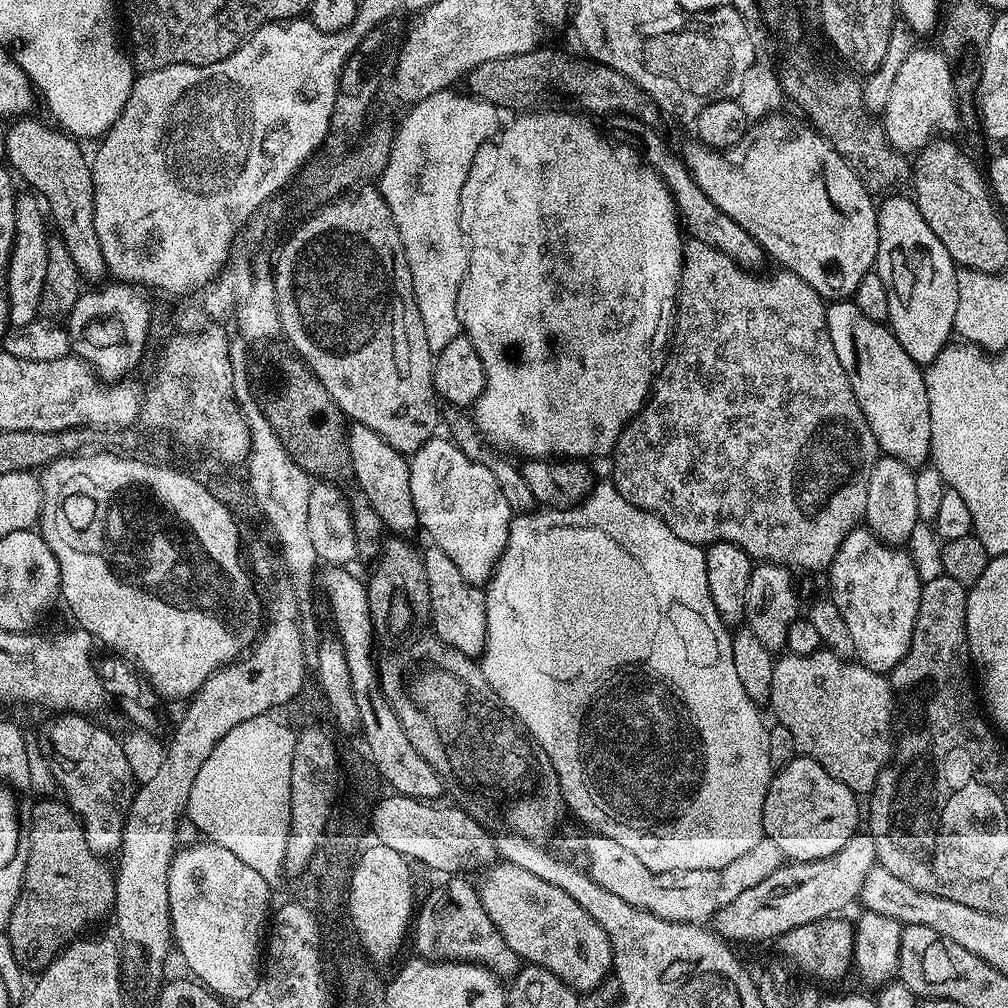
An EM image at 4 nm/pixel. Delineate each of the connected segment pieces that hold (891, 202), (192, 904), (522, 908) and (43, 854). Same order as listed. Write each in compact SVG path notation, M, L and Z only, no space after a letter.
M888 194L883 197L884 201L879 201L876 210L876 221L878 222L878 254L876 255L876 267L874 271L882 278L882 282L886 286L886 298L890 298L890 314L886 321L892 333L898 338L898 342L902 346L902 350L906 350L906 354L910 354L910 358L914 358L914 362L921 366L927 366L932 363L934 358L938 358L938 354L953 339L954 329L956 327L956 311L958 310L958 278L956 277L958 265L952 260L950 254L947 253L945 246L938 240L937 234L930 230L929 223L922 218L922 213L911 195L892 196L896 194Z
M201 841L181 847L172 857L168 875L173 941L195 979L229 1002L252 997L262 984L263 946L270 920L271 883L258 870L251 869L224 846Z
M496 862L483 870L478 880L480 901L490 914L490 922L506 938L525 965L537 964L566 982L577 994L595 993L596 988L613 971L612 947L606 930L566 890L550 886L543 878L521 870L519 866Z
M63 799L40 800L32 808L32 821L26 824L28 857L24 881L9 916L6 934L14 950L14 958L28 974L39 974L56 957L65 944L81 935L87 924L96 924L116 906L116 878L105 861L90 850L78 817Z

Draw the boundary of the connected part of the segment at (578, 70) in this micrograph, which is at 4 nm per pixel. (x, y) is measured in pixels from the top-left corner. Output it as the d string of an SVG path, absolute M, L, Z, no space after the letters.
M537 46L532 52L514 54L501 60L487 60L478 67L469 69L466 75L466 81L468 81L467 91L478 100L485 100L488 104L495 104L497 109L500 110L505 110L504 108L528 110L533 106L539 105L536 104L539 100L544 100L547 96L552 96L557 92L560 96L569 96L577 104L573 104L577 109L583 110L588 114L593 114L592 112L608 112L607 114L615 114L617 116L633 116L643 120L649 126L657 123L655 121L656 116L658 117L656 105L649 101L646 90L642 90L642 86L638 86L633 80L626 78L626 74L622 74L605 64L597 64L591 58L575 60L574 57L567 56L564 52L555 52L552 48L544 47Z

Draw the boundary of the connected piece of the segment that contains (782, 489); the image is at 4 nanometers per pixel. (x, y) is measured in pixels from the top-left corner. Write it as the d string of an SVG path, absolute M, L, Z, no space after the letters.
M689 239L689 240L688 240L688 241L687 241L687 243L685 243L685 245L684 245L684 261L683 261L683 262L682 262L682 266L681 266L681 267L680 267L680 291L679 291L679 292L677 292L677 293L676 293L676 306L675 306L675 309L674 309L674 331L673 331L673 332L672 332L672 333L671 333L671 336L670 336L670 341L671 341L671 340L672 340L672 349L670 349L670 350L669 350L669 352L668 352L668 357L666 357L666 358L665 358L665 360L664 360L664 357L663 357L663 360L662 360L662 367L661 367L661 368L660 368L660 369L659 369L659 371L657 371L657 373L656 373L656 375L655 375L655 377L654 377L654 383L653 383L653 385L652 385L652 390L651 390L651 393L650 393L650 395L649 395L649 397L648 397L648 399L647 399L647 400L645 400L645 402L644 402L644 406L643 406L643 408L641 408L641 409L640 409L640 411L639 411L639 412L637 412L637 413L636 413L636 415L635 415L635 417L634 417L634 418L633 418L633 420L632 420L632 421L631 421L631 422L629 422L629 423L628 423L628 424L627 424L627 426L626 426L626 427L625 427L625 428L624 428L624 429L623 429L623 430L622 430L622 434L621 434L621 435L620 435L620 437L619 437L619 438L618 438L618 442L617 442L617 443L616 443L616 447L615 447L615 448L613 448L613 449L612 449L612 451L611 451L611 453L610 453L610 457L611 457L611 460L612 460L612 471L611 471L611 473L610 473L610 483L611 483L611 484L612 484L612 485L614 485L614 487L616 487L616 489L617 489L617 490L618 490L618 494L622 494L622 498L626 498L626 502L630 502L630 503L631 503L631 504L633 504L633 505L634 505L634 506L638 506L638 507L639 507L639 508L641 508L641 509L642 509L642 510L646 510L646 511L647 511L647 512L653 512L653 514L655 514L655 515L656 515L656 516L661 516L661 518L663 518L663 519L664 519L664 521L665 521L665 522L666 522L666 526L670 526L670 530L674 530L674 534L678 534L678 538L686 538L686 542L690 542L690 543L691 543L691 544L699 544L699 545L701 545L701 546L707 546L707 545L709 545L709 544L713 544L713 543L714 543L714 542L718 542L718 541L719 541L719 540L725 540L725 541L726 541L726 542L734 542L734 546L738 546L738 547L739 547L739 548L741 548L741 549L742 549L742 550L746 550L746 554L747 554L747 555L748 555L748 556L750 556L750 557L752 557L752 559L753 559L753 561L756 561L756 562L769 562L769 563L772 563L772 564L783 564L783 565L785 565L785 566L787 566L787 567L789 567L789 568L791 568L791 569L793 569L793 570L799 570L799 568L805 568L805 570L806 570L806 571L808 571L808 572L820 572L820 573L823 573L823 572L824 572L824 571L825 571L825 570L827 570L827 568L828 568L828 567L830 567L830 566L831 566L831 565L832 565L832 559L833 559L833 558L834 558L834 554L838 554L838 548L839 548L839 547L840 547L840 546L842 546L842 542L843 542L843 541L844 541L844 539L845 539L845 538L846 538L846 536L847 536L847 535L848 535L848 534L850 534L850 533L851 533L851 532L852 532L852 531L854 531L854 530L855 530L855 529L856 529L856 527L858 527L858 525L859 525L859 524L860 524L860 523L861 523L861 521L863 521L863 520L864 520L864 511L865 511L865 510L866 510L866 490L867 490L867 489L869 489L869 487L870 487L870 472L871 472L871 471L872 471L872 470L874 470L874 466L875 466L875 465L876 465L876 461L877 461L877 459L878 459L878 449L877 449L877 447L876 447L876 439L875 439L875 438L874 438L874 434L873 434L873 433L872 433L872 431L871 431L871 430L870 430L870 426L869 426L869 425L868 425L868 423L867 423L867 422L866 422L866 418L865 418L865 417L864 417L864 415L863 415L863 414L862 414L862 406L858 406L858 398L854 398L854 390L853 390L853 389L852 389L852 387L851 387L851 386L850 386L850 378L846 378L846 370L842 370L842 362L838 362L838 354L834 354L834 342L830 342L830 330L829 330L829 329L828 329L828 323L827 323L827 322L826 322L826 314L827 314L827 313L828 313L828 310L827 310L827 307L826 307L826 301L825 301L825 299L824 299L824 297L822 297L822 296L820 296L820 295L819 295L819 294L818 294L818 293L816 293L816 291L815 291L815 290L814 290L814 286L810 286L810 285L809 285L809 284L807 284L807 283L806 283L806 282L802 282L802 278L798 278L798 274L794 274L794 273L793 273L793 272L790 272L790 271L787 271L787 270L776 270L776 273L774 273L774 274L773 274L773 276L760 276L760 275L764 275L764 274L757 274L757 273L756 273L756 272L755 272L755 271L752 271L752 270L749 270L749 269L747 269L747 268L740 268L740 267L739 267L739 266L738 266L738 265L737 265L737 264L736 264L736 263L735 263L735 262L734 262L734 261L732 261L732 260L731 260L731 259L730 259L730 258L726 258L726 254L722 254L722 253L721 253L721 252L719 252L719 251L718 251L718 250L714 250L714 246L706 246L706 242L698 242L698 241L697 241L697 240L693 240L693 239Z

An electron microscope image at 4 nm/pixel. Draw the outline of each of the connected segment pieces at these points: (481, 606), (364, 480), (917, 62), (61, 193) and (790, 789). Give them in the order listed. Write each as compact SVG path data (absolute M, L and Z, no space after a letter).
M428 546L428 549L423 549L422 555L424 557L424 569L426 570L426 586L430 590L430 602L426 608L427 611L432 611L431 631L438 639L449 644L454 650L473 658L479 657L486 646L485 589L462 578L461 571L454 566L452 559L442 549Z
M352 424L346 432L346 447L351 475L356 475L359 491L367 498L368 504L374 506L378 518L382 518L385 529L401 538L407 532L417 531L418 523L415 514L413 495L410 492L409 461L405 453L394 450L390 442L378 438L370 426Z
M913 47L910 54L906 54L906 62L898 69L898 74L890 77L892 85L888 88L888 97L884 100L884 116L882 123L886 138L892 143L897 152L905 154L915 153L925 144L940 134L952 134L960 124L960 112L952 101L954 97L954 72L950 67L947 56L943 52L932 48Z
M16 118L9 123L12 125L4 136L4 152L8 155L7 167L19 179L21 176L41 201L44 199L48 203L46 212L51 223L52 220L56 223L55 233L66 242L66 250L70 250L70 258L74 258L74 266L78 266L81 277L85 281L92 280L88 282L103 281L108 267L102 258L98 230L94 230L96 187L92 177L93 165L90 160L88 164L83 150L80 149L83 147L67 132L51 123L48 125L40 120L28 119L32 118Z
M797 755L796 759L772 777L764 803L764 835L774 842L774 846L778 846L778 850L782 850L789 861L830 858L838 854L838 850L842 850L842 846L846 846L846 842L850 842L850 838L858 831L856 823L859 820L861 823L862 808L861 805L860 808L856 805L856 800L857 793L842 786L838 778L830 778L830 774L826 774L826 770L818 766L818 762L814 762L809 756Z

